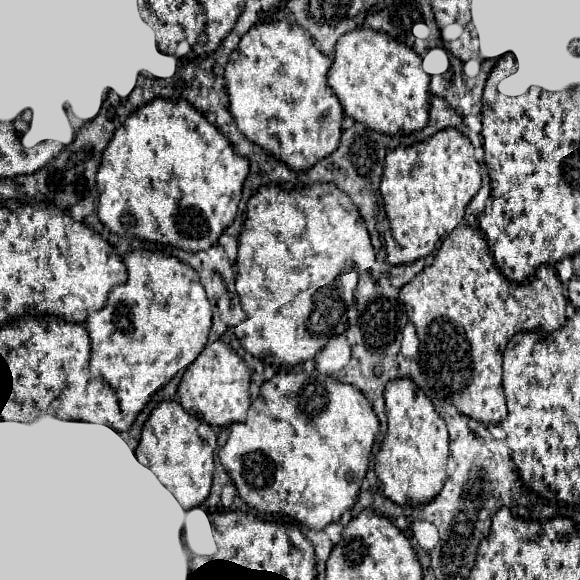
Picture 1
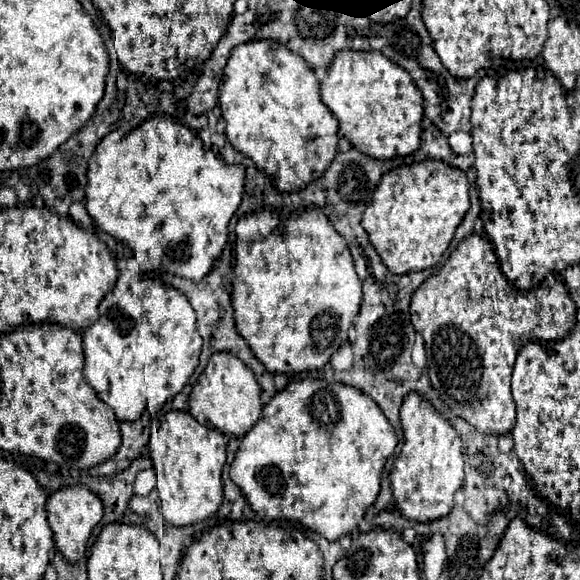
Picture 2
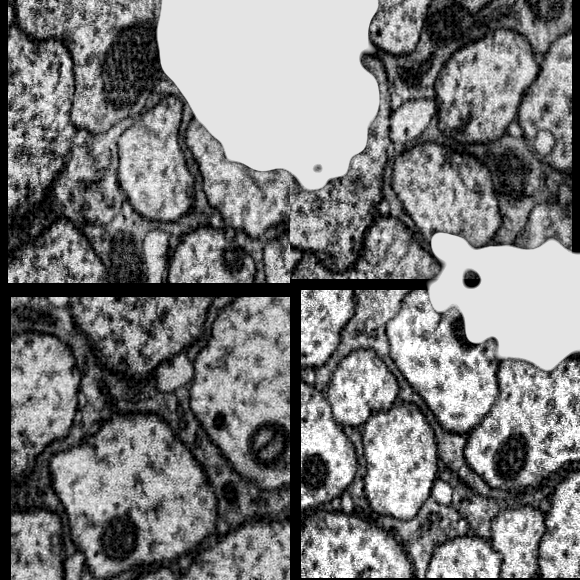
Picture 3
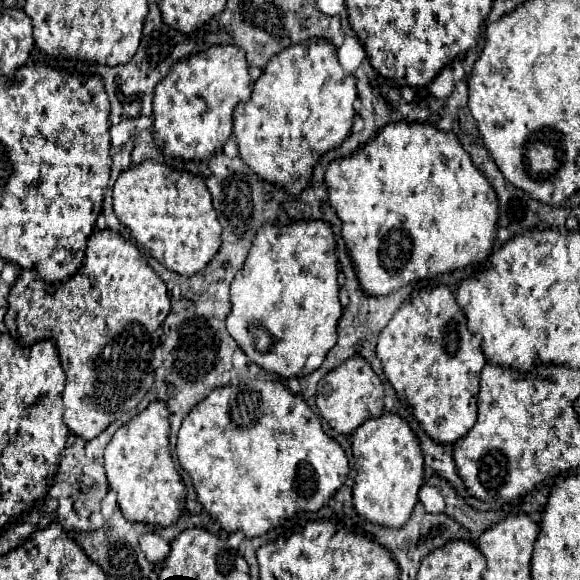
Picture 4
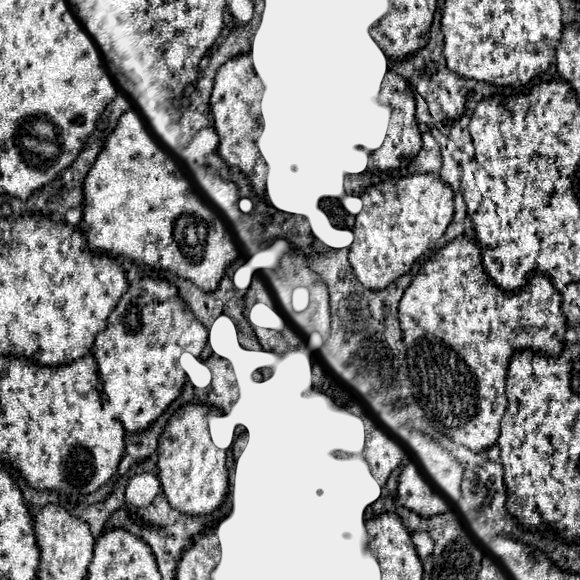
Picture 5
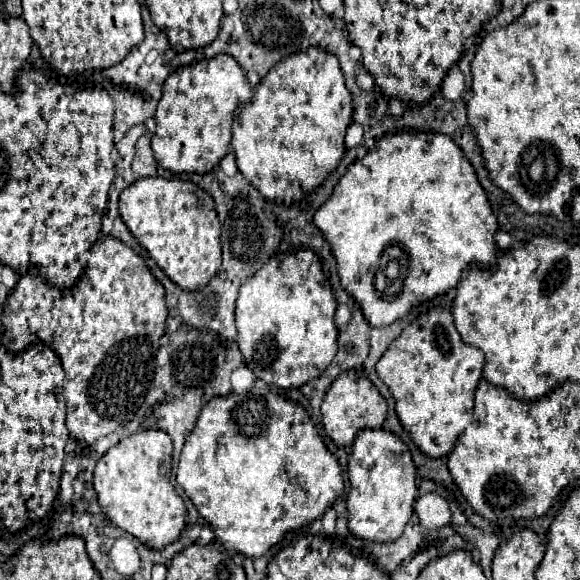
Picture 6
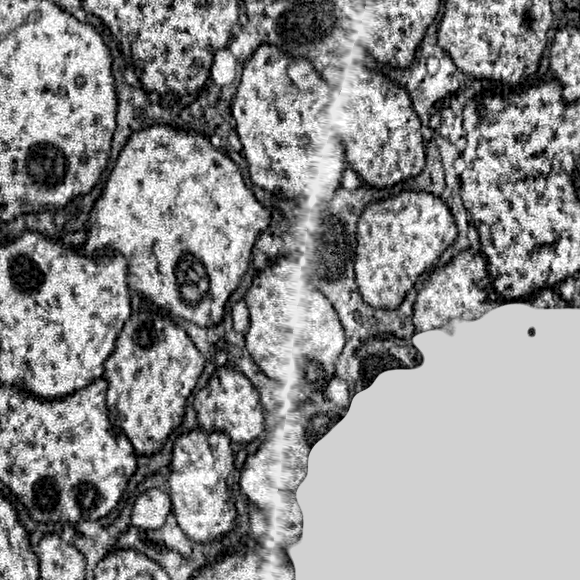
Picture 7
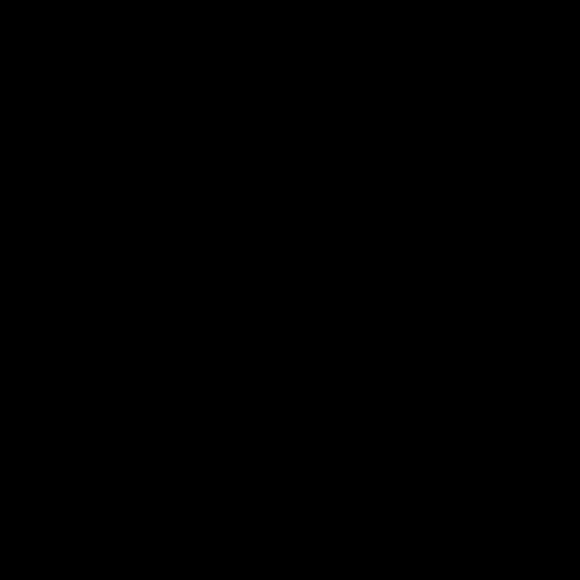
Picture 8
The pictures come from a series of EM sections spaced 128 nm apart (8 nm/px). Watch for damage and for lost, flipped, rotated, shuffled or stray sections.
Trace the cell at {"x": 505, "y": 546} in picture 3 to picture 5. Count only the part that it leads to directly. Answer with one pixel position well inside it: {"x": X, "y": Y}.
{"x": 65, "y": 545}

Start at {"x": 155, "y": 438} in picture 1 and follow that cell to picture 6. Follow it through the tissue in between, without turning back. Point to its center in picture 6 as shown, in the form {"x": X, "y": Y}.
{"x": 382, "y": 475}

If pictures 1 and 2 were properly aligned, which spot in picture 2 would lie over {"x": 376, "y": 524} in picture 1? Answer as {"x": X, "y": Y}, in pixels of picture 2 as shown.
{"x": 385, "y": 529}

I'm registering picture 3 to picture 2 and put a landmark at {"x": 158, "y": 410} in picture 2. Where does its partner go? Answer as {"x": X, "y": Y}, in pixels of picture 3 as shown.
{"x": 431, "y": 397}

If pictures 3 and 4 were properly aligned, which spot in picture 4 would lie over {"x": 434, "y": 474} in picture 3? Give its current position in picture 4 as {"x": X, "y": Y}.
{"x": 424, "y": 476}

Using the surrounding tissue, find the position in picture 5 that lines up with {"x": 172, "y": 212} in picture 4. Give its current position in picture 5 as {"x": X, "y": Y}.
{"x": 399, "y": 215}

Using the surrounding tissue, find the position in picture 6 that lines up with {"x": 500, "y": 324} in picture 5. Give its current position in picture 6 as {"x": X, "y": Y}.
{"x": 67, "y": 318}

